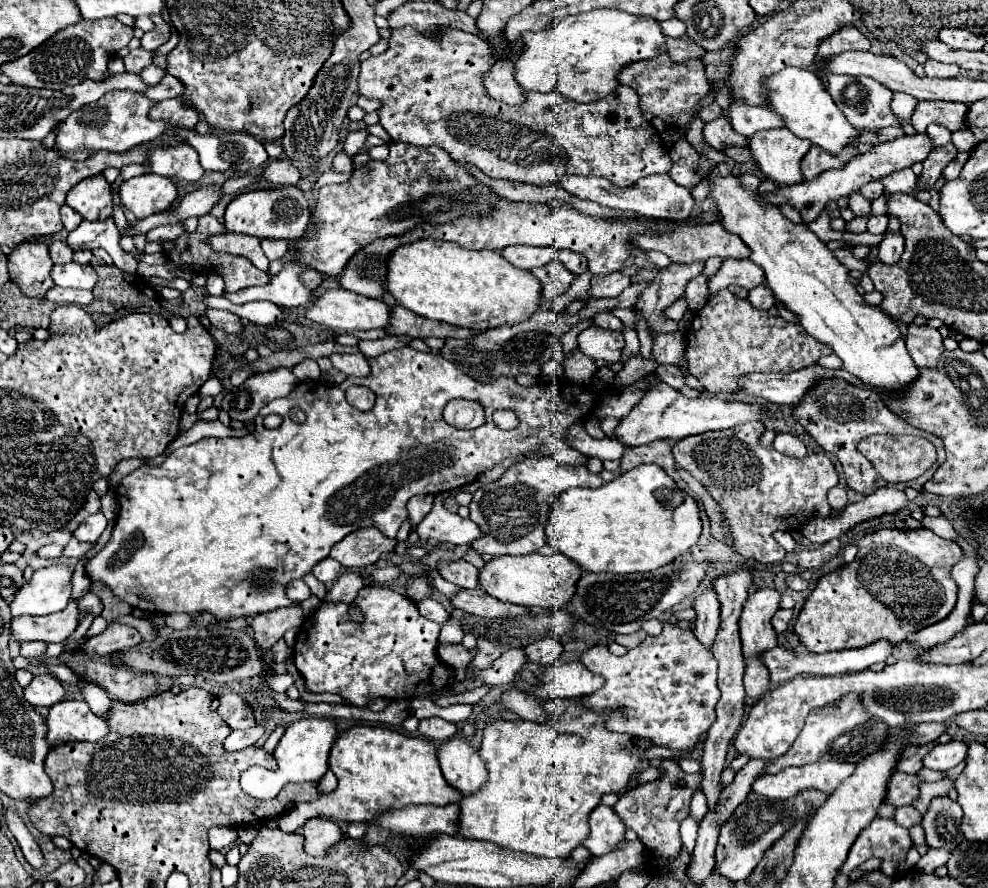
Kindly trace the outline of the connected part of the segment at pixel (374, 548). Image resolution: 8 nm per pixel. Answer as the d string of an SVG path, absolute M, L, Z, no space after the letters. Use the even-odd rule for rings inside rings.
M366 528L356 530L340 540L332 548L330 558L338 560L346 568L364 568L376 564L376 560L394 546L396 540L386 540L376 528Z

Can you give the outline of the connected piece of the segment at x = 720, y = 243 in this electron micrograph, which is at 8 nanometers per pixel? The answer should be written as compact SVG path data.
M676 222L670 232L662 232L662 234L646 232L644 236L636 234L632 244L640 250L664 252L672 262L678 262L678 264L692 264L698 260L708 260L712 256L722 256L722 258L746 258L746 256L750 256L750 250L746 248L746 244L738 236L726 232L720 222L710 222L710 224L686 224L686 222L680 224L680 222Z

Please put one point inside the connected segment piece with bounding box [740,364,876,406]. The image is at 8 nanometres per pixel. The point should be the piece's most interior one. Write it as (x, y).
(790, 389)

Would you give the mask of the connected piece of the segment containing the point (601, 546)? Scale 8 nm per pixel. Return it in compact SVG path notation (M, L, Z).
M640 464L596 490L570 488L562 492L552 508L546 526L548 542L558 552L574 560L582 570L612 572L612 574L650 572L660 566L666 566L674 562L678 556L682 556L684 552L688 552L698 542L700 532L702 532L702 522L700 522L700 510L696 500L688 492L684 492L658 464Z

